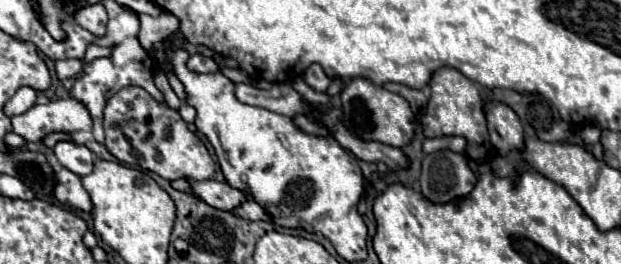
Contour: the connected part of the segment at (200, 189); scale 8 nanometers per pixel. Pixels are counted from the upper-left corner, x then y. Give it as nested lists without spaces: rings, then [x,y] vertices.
[[[187,179],[191,185],[191,191],[205,201],[207,205],[215,207],[215,209],[225,209],[231,211],[233,207],[237,207],[237,203],[243,203],[245,199],[249,199],[249,195],[245,195],[243,191],[237,191],[233,187],[229,187],[227,183],[219,183],[215,179],[205,179],[205,181],[191,181]]]

